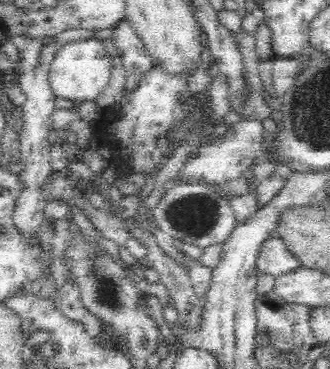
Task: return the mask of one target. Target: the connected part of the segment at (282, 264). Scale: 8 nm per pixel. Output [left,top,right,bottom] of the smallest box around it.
[257,236,301,277]

